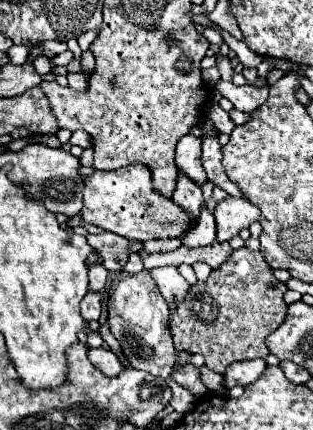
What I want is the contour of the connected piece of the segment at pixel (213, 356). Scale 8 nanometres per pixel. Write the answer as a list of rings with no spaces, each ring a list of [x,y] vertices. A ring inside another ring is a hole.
[[[248,248],[234,250],[222,266],[210,272],[208,280],[198,280],[190,286],[186,300],[178,302],[172,310],[170,330],[176,350],[202,354],[206,358],[206,366],[218,374],[222,374],[232,362],[266,358],[268,348],[264,338],[286,318],[286,290],[286,284],[274,278],[272,268],[260,252],[252,252]],[[190,322],[194,332],[190,332]]]

